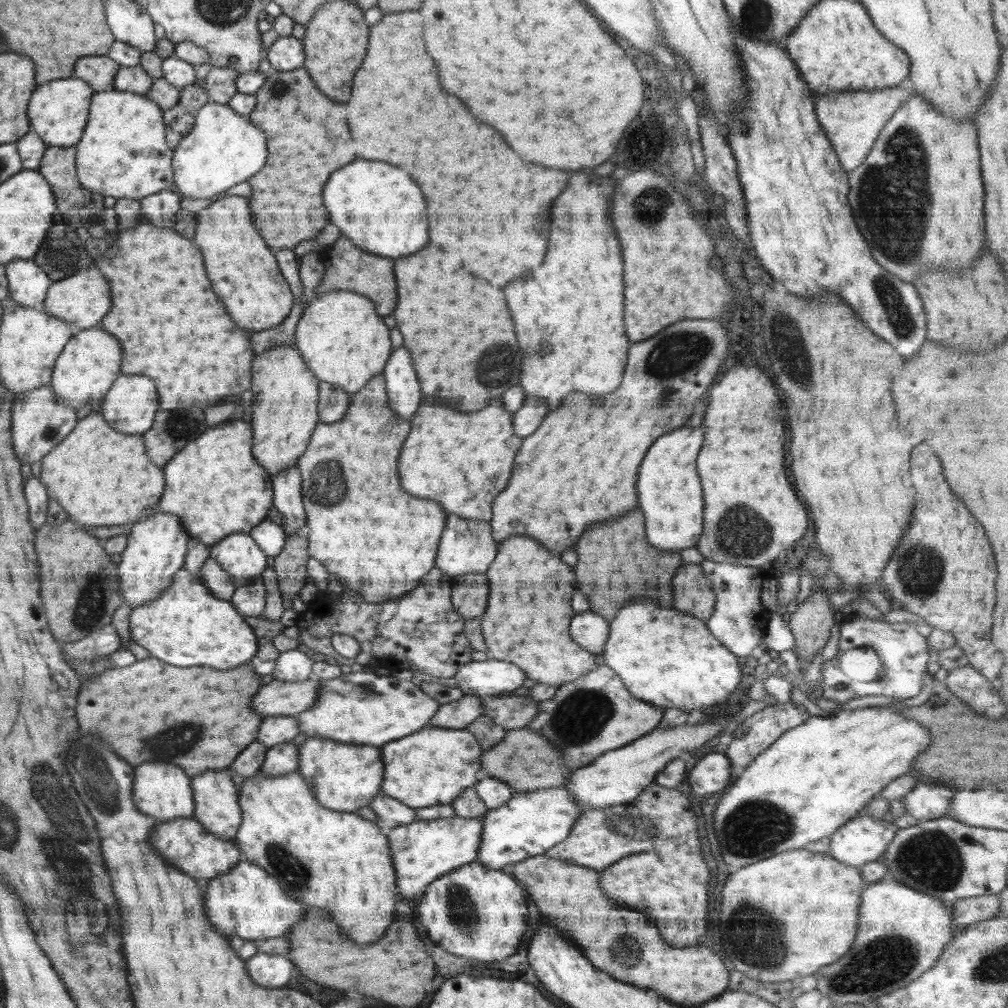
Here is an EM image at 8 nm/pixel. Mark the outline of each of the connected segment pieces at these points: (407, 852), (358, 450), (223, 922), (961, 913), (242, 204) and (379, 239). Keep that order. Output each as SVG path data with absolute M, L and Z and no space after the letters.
M484 814L478 818L452 818L426 820L418 819L413 823L398 825L390 830L390 853L396 873L396 887L403 899L420 898L430 882L452 869L471 864L478 858L478 848L482 842Z
M378 373L374 375L361 390L351 395L348 412L346 412L346 416L344 416L340 422L334 422L334 424L320 424L319 422L316 425L312 433L312 438L308 441L306 451L304 451L300 459L298 459L297 467L301 472L303 507L305 515L307 516L305 524L309 526L308 554L318 560L318 562L321 562L329 574L337 574L344 588L358 591L358 593L362 595L362 598L364 598L364 601L369 603L376 604L390 599L396 600L420 586L423 577L428 576L435 569L435 558L446 524L448 514L444 510L444 507L440 506L440 503L436 502L436 500L428 500L428 498L416 498L416 496L412 496L412 494L408 494L408 492L404 492L404 490L400 488L400 480L398 480L398 456L400 456L402 444L404 444L404 440L406 440L410 428L412 428L410 422L398 418L398 416L388 408L385 378L382 373Z
M243 858L228 873L205 881L205 890L206 917L208 921L212 921L214 931L253 941L286 934L294 924L304 920L304 914L310 907L288 895L280 886L278 879Z
M997 894L978 895L957 900L952 905L952 924L956 934L968 925L998 915L1000 899Z
M232 195L218 199L198 211L196 220L194 242L204 252L204 264L206 264L208 278L212 282L212 290L222 298L222 302L226 304L226 310L234 318L234 322L242 328L260 331L280 325L292 310L294 297L292 297L288 282L280 273L274 254L266 246L266 241L258 233L256 225L252 224L248 198Z
M354 160L336 170L324 188L330 222L356 247L382 257L400 258L418 252L428 242L426 200L406 170L378 160Z

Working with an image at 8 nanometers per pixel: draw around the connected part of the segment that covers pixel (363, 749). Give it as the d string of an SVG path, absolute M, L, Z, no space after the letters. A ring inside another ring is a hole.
M307 738L299 748L300 759L298 773L314 789L314 796L320 805L342 812L354 812L368 806L380 794L380 784L384 780L384 762L381 747L360 744L352 746L330 738Z

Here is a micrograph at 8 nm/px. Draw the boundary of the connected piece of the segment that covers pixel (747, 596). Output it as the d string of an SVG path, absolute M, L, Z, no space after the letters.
M704 560L700 565L702 565L704 575L710 579L712 591L716 597L714 611L706 622L706 627L737 657L752 654L752 650L763 639L763 630L769 617L769 613L764 611L760 601L762 580L769 574L760 571L758 567L734 566L734 564L724 564L724 562L718 564L710 560Z

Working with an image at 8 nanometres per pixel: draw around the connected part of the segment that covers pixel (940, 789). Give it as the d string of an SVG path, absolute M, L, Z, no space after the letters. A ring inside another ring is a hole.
M926 782L917 784L908 794L904 794L902 801L906 813L921 822L946 815L953 799L952 786L948 788L938 782Z

